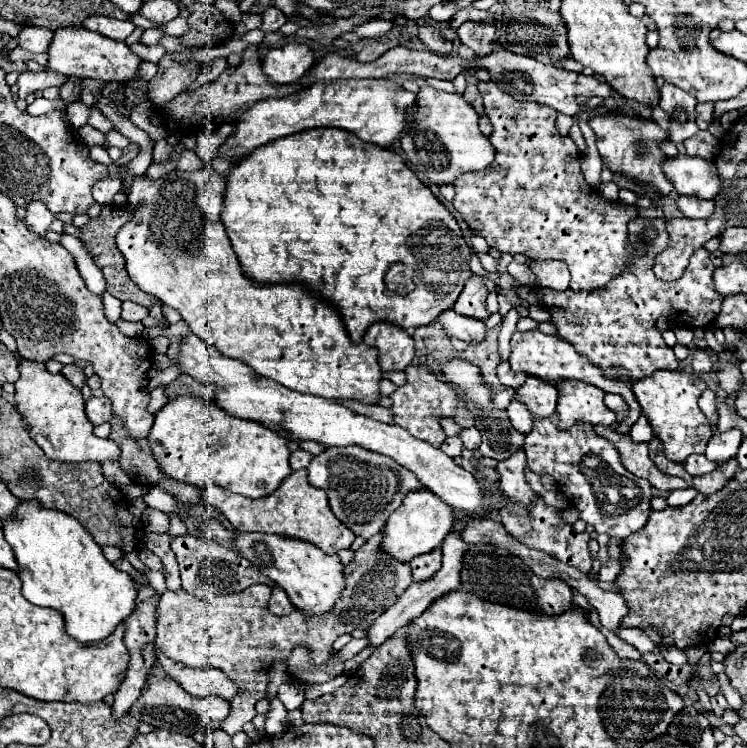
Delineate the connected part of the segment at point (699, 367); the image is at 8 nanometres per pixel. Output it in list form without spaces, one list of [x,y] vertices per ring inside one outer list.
[[[697,348],[693,352],[693,362],[691,362],[693,370],[697,374],[707,374],[713,370],[713,358],[711,358],[711,352],[707,348]]]

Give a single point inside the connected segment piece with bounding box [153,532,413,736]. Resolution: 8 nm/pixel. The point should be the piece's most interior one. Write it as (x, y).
(237, 634)

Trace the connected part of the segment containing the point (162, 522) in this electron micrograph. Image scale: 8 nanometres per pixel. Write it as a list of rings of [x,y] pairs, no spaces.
[[[147,508],[143,516],[143,524],[147,526],[149,532],[167,532],[169,530],[169,514]]]

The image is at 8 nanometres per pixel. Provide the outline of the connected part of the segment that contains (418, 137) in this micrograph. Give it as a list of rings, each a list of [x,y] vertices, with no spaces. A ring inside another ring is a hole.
[[[423,86],[417,94],[417,112],[413,118],[411,132],[407,132],[407,138],[401,138],[401,148],[407,160],[433,184],[453,184],[461,174],[483,170],[493,162],[495,148],[489,138],[481,134],[475,108],[461,94]]]

